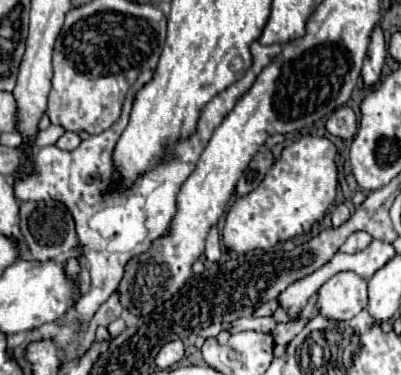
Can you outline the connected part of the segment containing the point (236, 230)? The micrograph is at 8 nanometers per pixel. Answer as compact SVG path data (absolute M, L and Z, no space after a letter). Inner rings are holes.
M304 136L282 150L282 156L272 164L270 172L260 184L260 190L254 190L242 198L238 198L226 214L226 222L222 228L222 242L227 249L244 254L250 250L268 250L278 242L286 242L298 234L306 234L314 222L318 222L332 200L336 198L338 188L338 168L336 168L336 146L324 136Z

